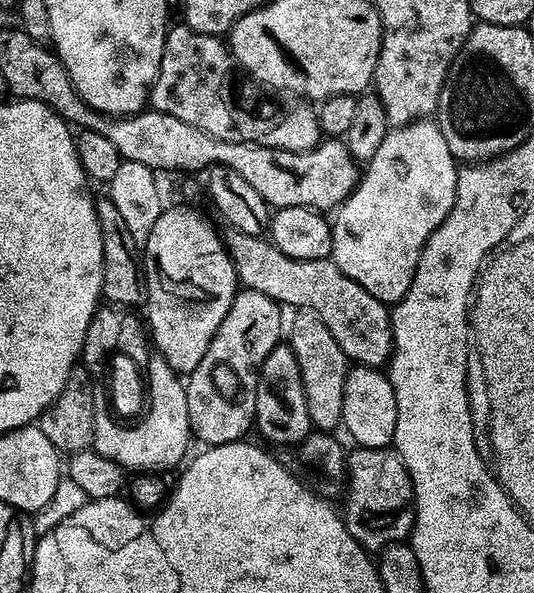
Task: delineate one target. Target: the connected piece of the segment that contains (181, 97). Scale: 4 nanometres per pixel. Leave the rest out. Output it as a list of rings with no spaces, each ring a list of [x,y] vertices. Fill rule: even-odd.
[[[183,23],[173,24],[164,35],[162,63],[150,90],[151,108],[174,115],[174,119],[182,119],[182,123],[190,123],[190,127],[198,127],[198,131],[206,131],[223,141],[245,140],[295,153],[320,144],[320,118],[307,100],[284,95],[281,101],[260,101],[257,105],[243,101],[236,73],[232,50],[220,37],[202,35]],[[256,121],[261,125],[260,133],[256,133]]]

